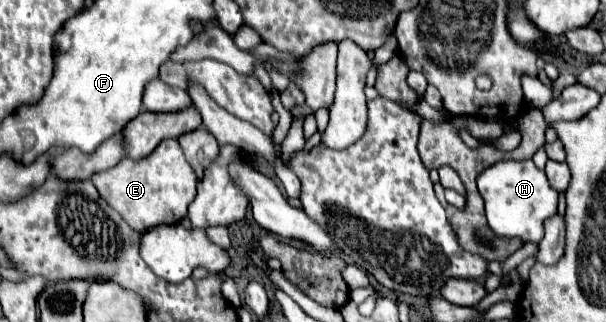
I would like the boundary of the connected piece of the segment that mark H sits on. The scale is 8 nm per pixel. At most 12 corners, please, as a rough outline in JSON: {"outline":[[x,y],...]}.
{"outline":[[502,160],[476,182],[494,236],[534,244],[558,194],[532,160]]}

